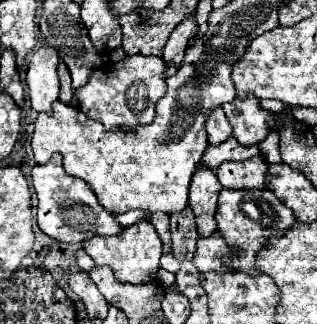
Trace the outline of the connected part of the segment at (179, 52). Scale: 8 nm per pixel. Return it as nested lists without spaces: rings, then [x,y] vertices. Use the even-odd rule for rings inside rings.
[[[189,16],[185,18],[169,36],[167,44],[165,44],[165,50],[163,50],[163,60],[167,64],[167,70],[165,70],[165,76],[171,76],[183,62],[183,54],[185,54],[185,48],[189,44],[189,40],[197,34],[197,24],[195,24],[195,16]]]

